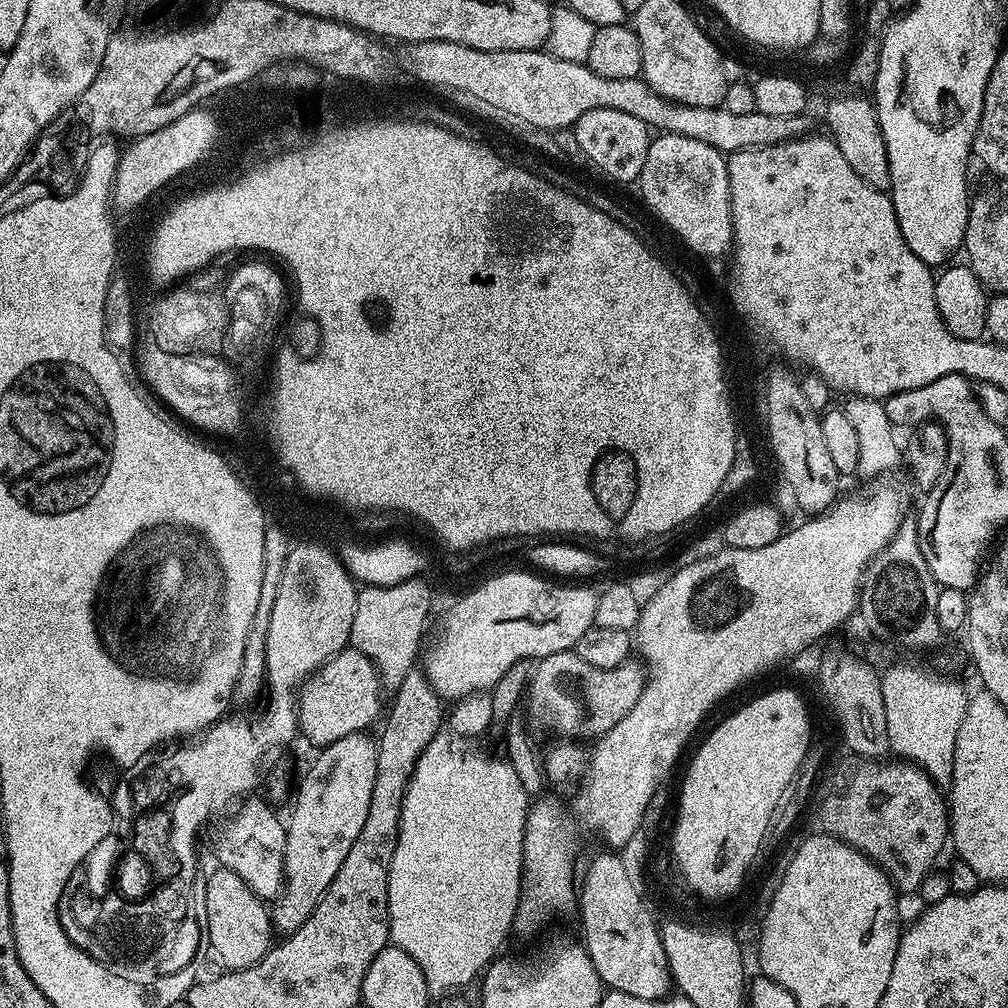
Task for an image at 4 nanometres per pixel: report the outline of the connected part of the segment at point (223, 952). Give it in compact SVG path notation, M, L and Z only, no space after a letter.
M216 866L206 876L206 919L209 923L211 951L228 970L254 966L274 943L272 918L265 901L256 896L238 874Z

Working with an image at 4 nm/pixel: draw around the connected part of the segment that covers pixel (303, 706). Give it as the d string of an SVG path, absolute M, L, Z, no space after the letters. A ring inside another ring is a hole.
M354 647L344 648L337 656L330 657L317 672L312 673L298 689L298 707L296 709L296 723L301 737L305 736L310 743L316 744L317 749L328 744L338 742L338 738L346 738L346 734L364 732L372 723L379 721L382 716L382 704L380 708L380 692L382 693L382 681L376 673L375 666Z

